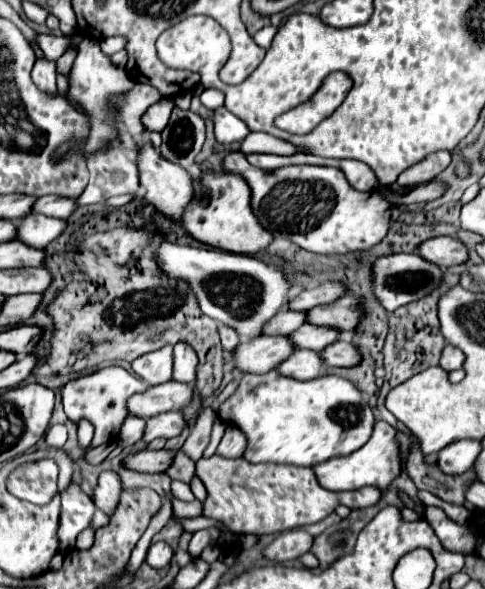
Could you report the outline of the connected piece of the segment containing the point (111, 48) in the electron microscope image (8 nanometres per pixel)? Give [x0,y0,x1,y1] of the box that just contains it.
[102,37,124,57]

